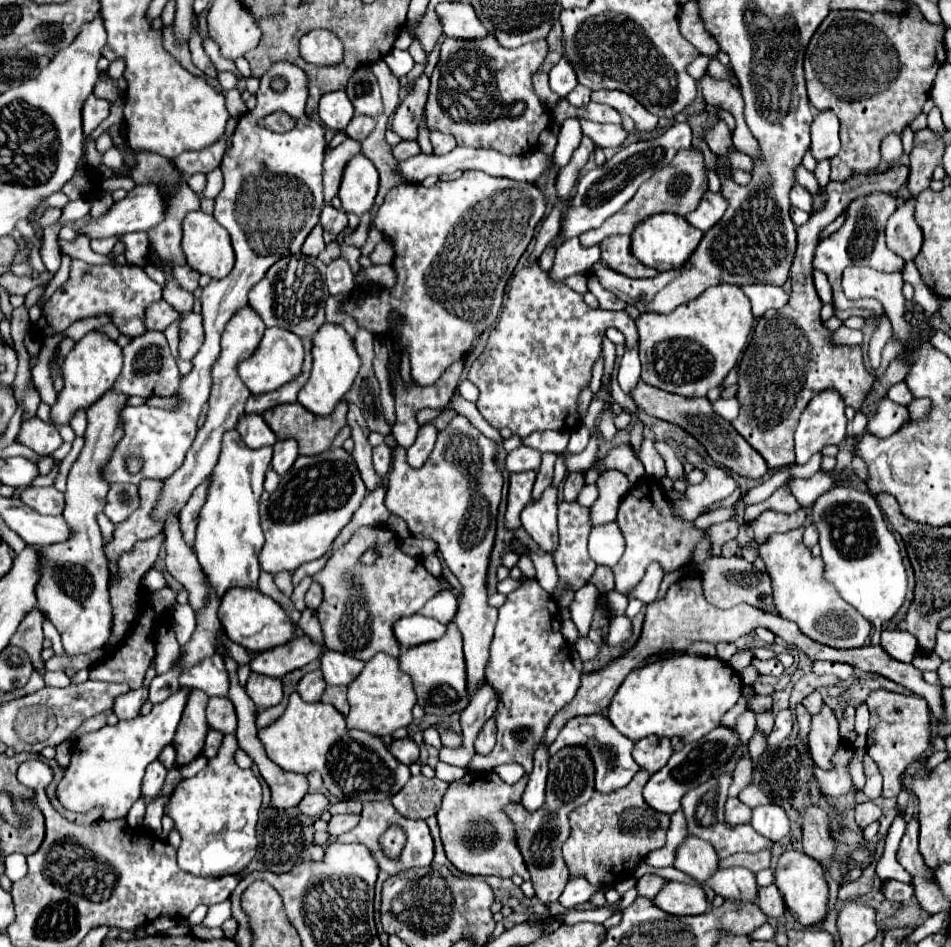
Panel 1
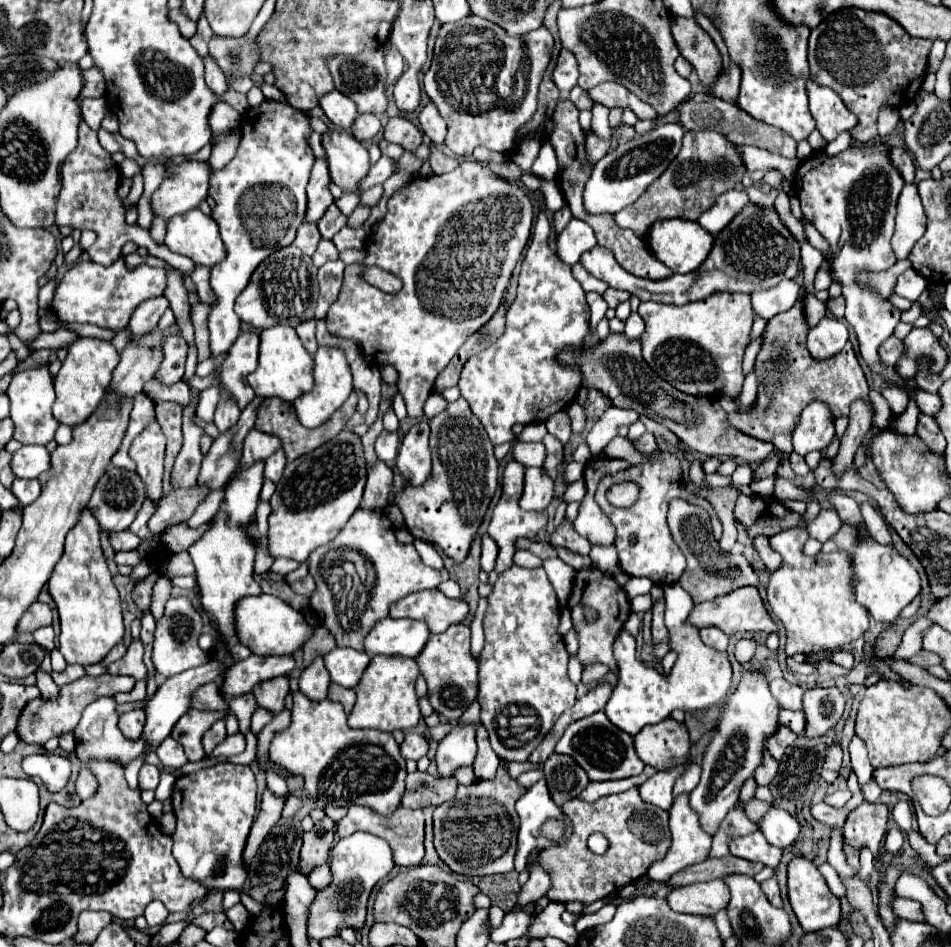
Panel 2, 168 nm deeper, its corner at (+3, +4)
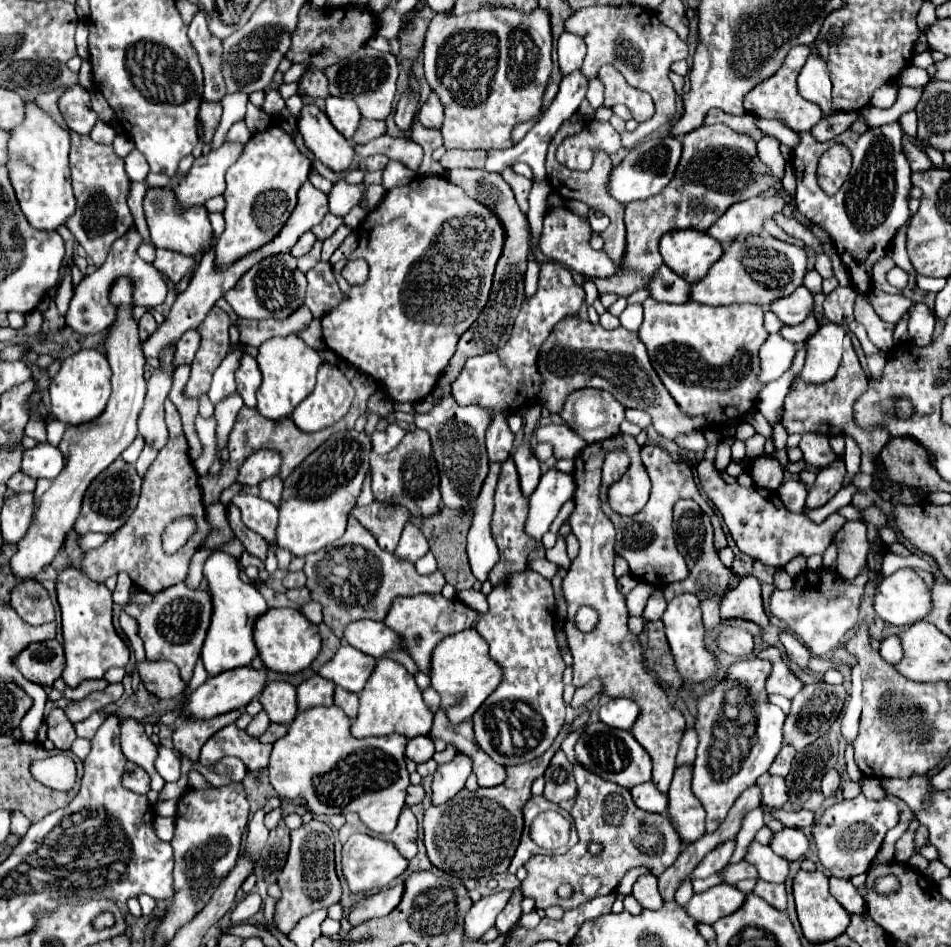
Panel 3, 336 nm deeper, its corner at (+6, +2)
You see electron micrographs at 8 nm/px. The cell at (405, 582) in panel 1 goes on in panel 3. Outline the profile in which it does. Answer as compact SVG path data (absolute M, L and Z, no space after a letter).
M352 516L348 518L348 528L344 536L336 544L306 556L304 574L308 578L306 586L312 594L312 600L322 604L324 624L342 642L344 642L344 630L350 622L366 618L384 620L396 596L416 596L422 592L434 594L440 592L442 586L446 584L442 572L436 570L434 574L420 576L414 570L412 562L400 560L392 552L384 552L376 544L376 538Z

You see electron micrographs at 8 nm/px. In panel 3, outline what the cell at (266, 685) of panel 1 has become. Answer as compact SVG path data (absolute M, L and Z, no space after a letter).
M276 680L270 682L262 694L260 694L260 704L264 712L268 714L270 722L278 724L290 724L296 716L296 688L290 682Z

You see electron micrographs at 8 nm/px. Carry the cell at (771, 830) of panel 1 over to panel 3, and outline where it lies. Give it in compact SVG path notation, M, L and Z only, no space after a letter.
M784 826L780 832L772 834L770 848L778 856L782 856L782 858L786 858L786 860L792 862L792 860L798 860L800 856L806 854L806 850L808 850L808 838L802 834L802 830Z

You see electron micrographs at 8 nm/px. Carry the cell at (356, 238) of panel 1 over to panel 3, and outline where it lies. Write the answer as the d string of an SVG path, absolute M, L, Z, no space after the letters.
M390 160L382 172L382 186L384 186L384 190L390 190L394 186L408 184L412 178L414 178L414 172L408 172L408 168L404 168L404 164Z

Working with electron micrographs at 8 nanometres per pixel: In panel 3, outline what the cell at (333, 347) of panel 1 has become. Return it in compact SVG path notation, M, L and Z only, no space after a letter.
M322 362L314 392L292 412L294 424L302 432L318 432L338 422L350 408L354 388L350 380L332 364Z

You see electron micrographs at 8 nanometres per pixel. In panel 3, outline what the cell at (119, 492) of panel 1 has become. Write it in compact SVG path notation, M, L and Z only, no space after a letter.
M122 458L108 468L108 472L100 472L96 480L88 486L88 492L84 496L82 512L76 520L76 532L86 534L86 532L104 532L104 534L114 534L118 532L126 520L132 516L136 510L138 498L140 498L140 488L142 488L142 478L136 474L132 464L126 464Z

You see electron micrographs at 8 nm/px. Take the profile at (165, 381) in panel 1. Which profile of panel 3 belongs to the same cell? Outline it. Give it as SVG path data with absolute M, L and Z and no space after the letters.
M188 330L176 344L176 354L174 354L174 366L182 366L182 364L190 364L196 350L200 344L200 336L196 330Z

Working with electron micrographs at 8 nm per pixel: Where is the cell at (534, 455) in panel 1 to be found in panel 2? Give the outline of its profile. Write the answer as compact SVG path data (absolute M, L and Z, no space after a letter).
M515 442L513 456L523 466L543 466L545 458L545 446L543 442Z

